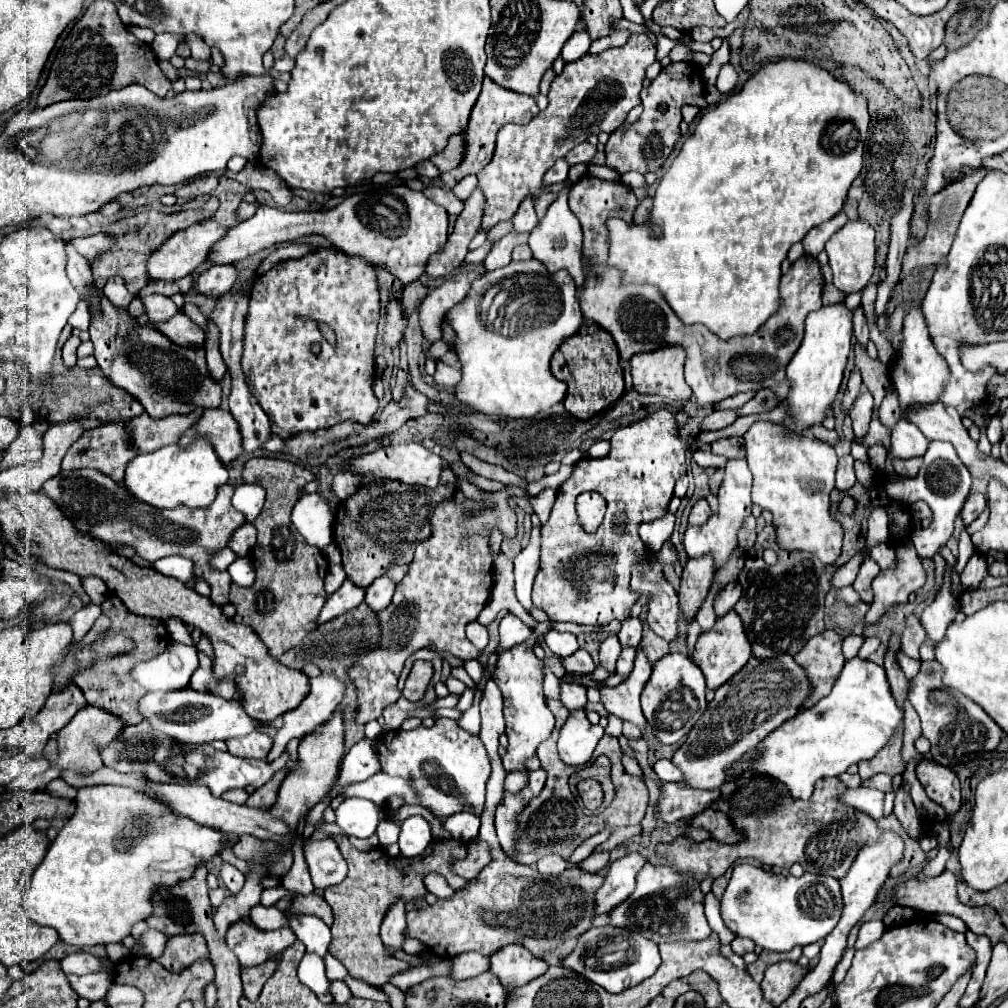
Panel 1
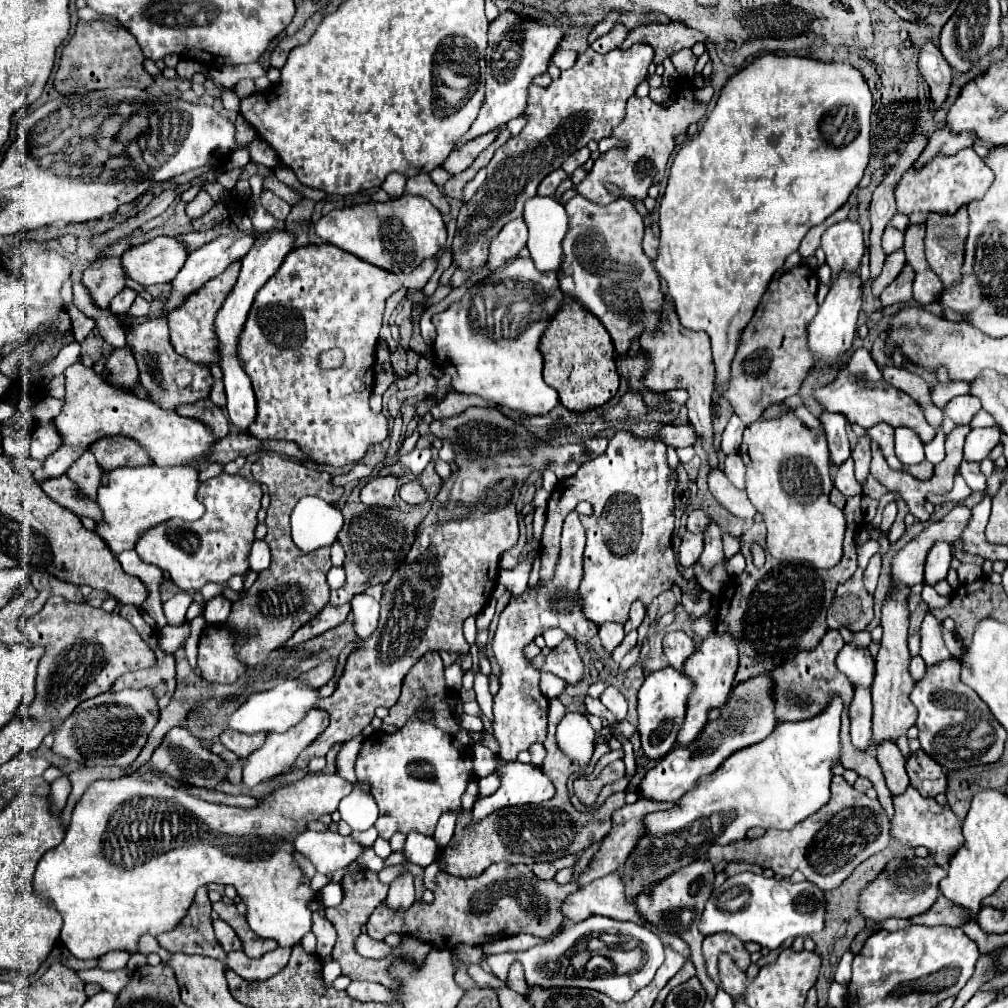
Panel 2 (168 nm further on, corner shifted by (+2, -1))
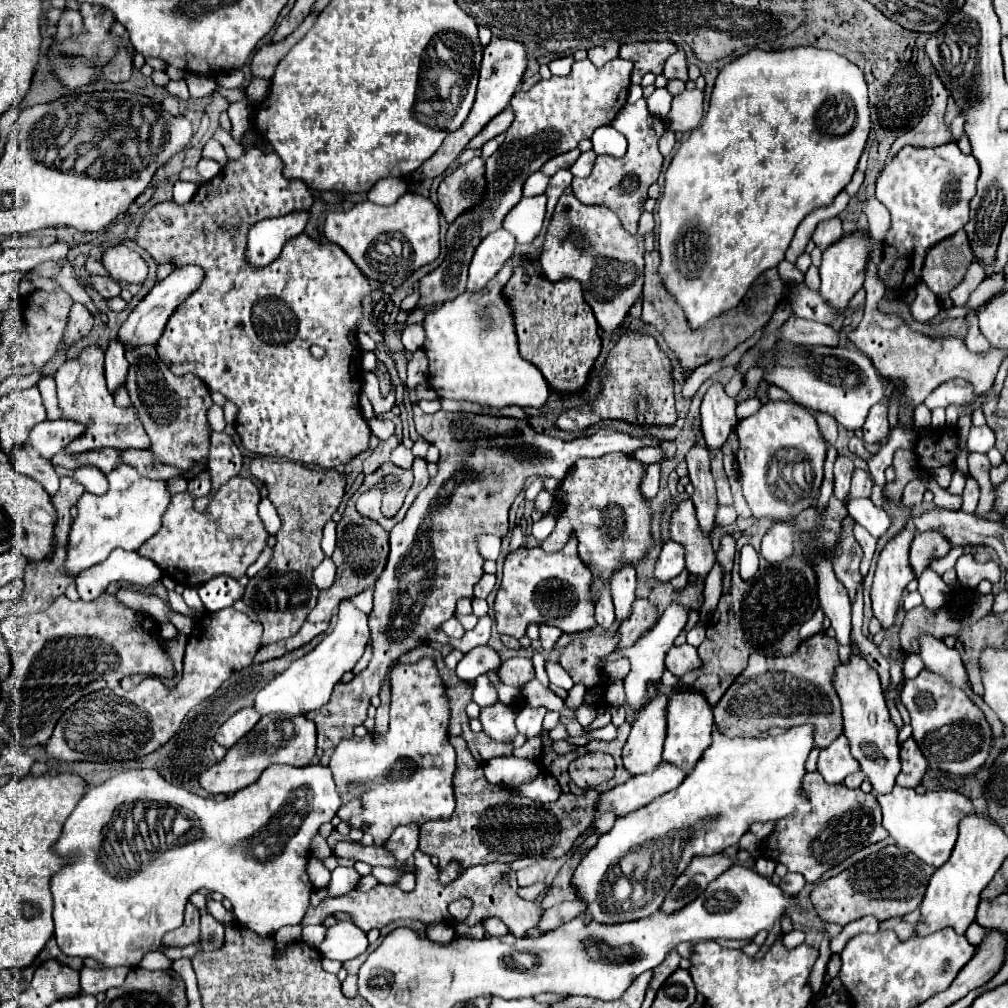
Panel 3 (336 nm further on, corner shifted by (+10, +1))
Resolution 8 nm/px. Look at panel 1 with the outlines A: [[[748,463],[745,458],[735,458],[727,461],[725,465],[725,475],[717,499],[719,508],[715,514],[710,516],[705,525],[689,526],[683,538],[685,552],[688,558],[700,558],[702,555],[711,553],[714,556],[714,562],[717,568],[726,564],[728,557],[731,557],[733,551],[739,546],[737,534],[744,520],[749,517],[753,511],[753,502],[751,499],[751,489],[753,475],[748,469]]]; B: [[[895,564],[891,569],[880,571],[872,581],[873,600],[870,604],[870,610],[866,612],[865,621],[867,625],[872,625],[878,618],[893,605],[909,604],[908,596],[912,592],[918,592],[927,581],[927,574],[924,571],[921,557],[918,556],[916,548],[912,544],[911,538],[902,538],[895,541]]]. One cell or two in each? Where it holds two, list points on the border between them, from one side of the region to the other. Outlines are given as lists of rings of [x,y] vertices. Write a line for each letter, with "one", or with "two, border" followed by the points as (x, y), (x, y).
A: one
B: one

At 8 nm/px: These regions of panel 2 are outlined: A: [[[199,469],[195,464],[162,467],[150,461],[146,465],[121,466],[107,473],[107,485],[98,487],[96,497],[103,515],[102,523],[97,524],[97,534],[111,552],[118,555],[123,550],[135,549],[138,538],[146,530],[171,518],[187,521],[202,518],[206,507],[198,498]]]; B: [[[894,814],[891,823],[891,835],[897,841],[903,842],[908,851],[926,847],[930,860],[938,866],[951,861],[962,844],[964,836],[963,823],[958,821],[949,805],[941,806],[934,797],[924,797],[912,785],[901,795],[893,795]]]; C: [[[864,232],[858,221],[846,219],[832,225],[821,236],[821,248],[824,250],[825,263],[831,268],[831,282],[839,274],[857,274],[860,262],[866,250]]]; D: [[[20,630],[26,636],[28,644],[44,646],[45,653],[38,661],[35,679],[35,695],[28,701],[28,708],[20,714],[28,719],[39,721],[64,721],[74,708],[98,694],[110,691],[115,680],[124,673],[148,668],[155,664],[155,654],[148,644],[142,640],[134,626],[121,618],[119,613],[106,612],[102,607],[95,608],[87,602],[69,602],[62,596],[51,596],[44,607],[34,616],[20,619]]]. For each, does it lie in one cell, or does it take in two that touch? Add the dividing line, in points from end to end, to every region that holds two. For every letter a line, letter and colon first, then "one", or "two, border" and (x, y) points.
A: one
B: one
C: one
D: one

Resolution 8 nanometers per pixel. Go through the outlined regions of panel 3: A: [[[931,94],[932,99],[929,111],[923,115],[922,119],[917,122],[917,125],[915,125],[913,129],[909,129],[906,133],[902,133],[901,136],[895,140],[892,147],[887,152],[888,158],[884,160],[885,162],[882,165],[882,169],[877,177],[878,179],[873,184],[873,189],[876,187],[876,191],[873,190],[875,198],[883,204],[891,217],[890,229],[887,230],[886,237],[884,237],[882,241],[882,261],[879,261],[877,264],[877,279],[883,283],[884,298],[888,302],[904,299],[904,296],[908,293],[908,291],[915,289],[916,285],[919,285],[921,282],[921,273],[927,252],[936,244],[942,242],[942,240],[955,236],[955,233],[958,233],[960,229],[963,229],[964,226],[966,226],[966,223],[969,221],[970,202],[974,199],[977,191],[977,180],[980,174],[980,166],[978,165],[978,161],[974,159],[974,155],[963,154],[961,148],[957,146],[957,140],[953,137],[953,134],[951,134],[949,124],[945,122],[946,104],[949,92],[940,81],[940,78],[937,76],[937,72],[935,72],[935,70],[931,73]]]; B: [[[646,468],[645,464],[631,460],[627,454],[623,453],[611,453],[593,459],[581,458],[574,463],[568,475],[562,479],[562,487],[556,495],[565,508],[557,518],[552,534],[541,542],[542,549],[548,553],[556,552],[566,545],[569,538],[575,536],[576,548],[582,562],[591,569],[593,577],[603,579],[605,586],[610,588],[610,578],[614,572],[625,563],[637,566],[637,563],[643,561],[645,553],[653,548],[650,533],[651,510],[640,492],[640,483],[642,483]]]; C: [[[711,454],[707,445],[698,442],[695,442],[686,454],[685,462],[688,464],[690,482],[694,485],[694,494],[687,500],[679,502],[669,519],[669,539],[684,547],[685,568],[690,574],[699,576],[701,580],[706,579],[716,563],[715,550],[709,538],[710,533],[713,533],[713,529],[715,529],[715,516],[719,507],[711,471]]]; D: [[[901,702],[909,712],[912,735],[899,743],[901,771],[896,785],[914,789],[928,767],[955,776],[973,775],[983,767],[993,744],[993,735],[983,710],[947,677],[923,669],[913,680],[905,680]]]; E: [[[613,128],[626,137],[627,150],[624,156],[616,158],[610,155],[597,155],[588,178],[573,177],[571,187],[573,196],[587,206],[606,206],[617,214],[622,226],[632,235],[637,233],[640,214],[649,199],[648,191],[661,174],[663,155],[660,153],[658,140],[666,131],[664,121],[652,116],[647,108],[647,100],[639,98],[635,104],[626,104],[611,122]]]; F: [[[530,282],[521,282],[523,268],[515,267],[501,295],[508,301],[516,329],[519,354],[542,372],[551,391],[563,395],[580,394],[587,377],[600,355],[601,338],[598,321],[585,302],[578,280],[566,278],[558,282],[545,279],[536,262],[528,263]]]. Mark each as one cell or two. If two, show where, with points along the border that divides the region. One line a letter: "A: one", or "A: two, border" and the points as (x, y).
A: two, border (956, 143), (948, 142), (932, 146), (905, 144), (896, 153), (888, 157)
B: one
C: two, border (691, 497), (698, 526), (708, 536)
D: two, border (910, 737), (917, 743), (921, 754), (929, 766)
E: one
F: one

